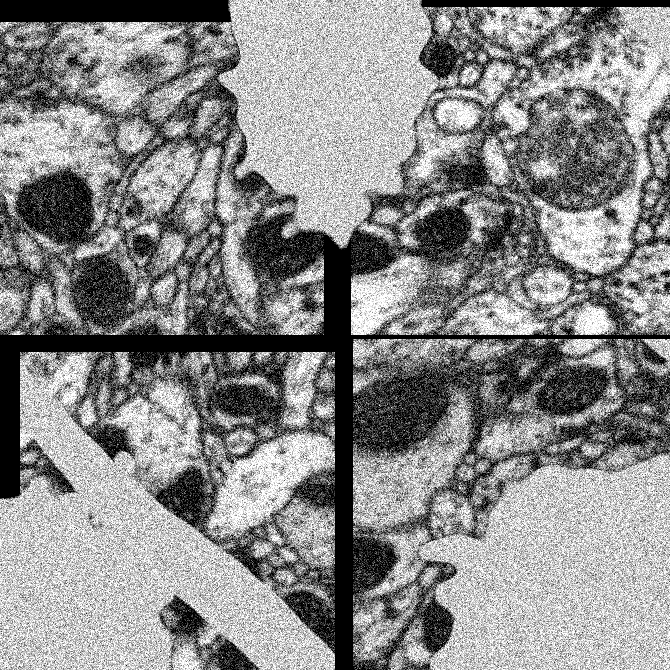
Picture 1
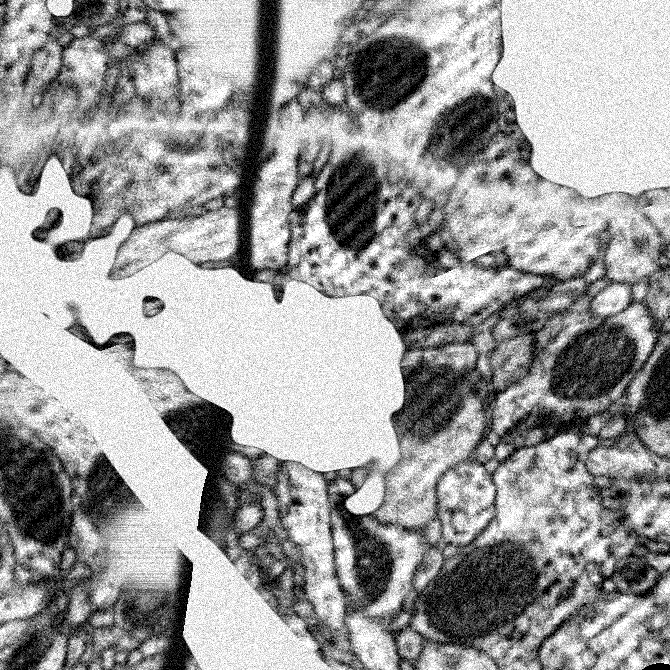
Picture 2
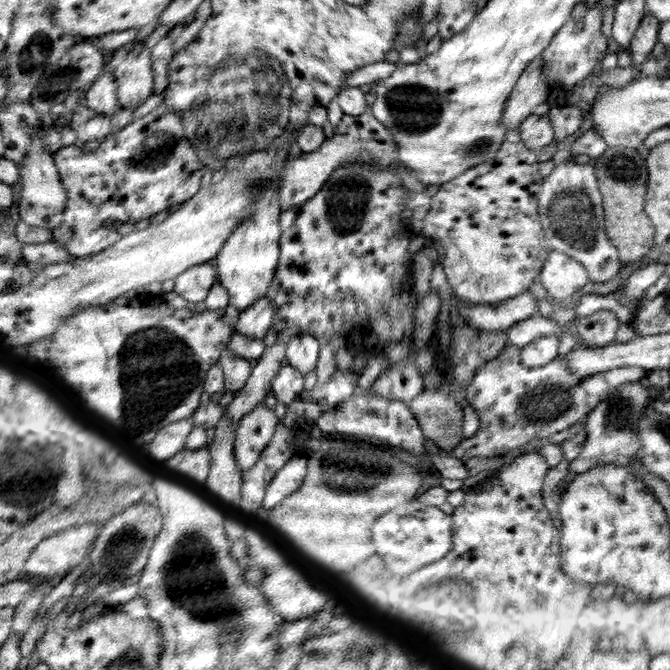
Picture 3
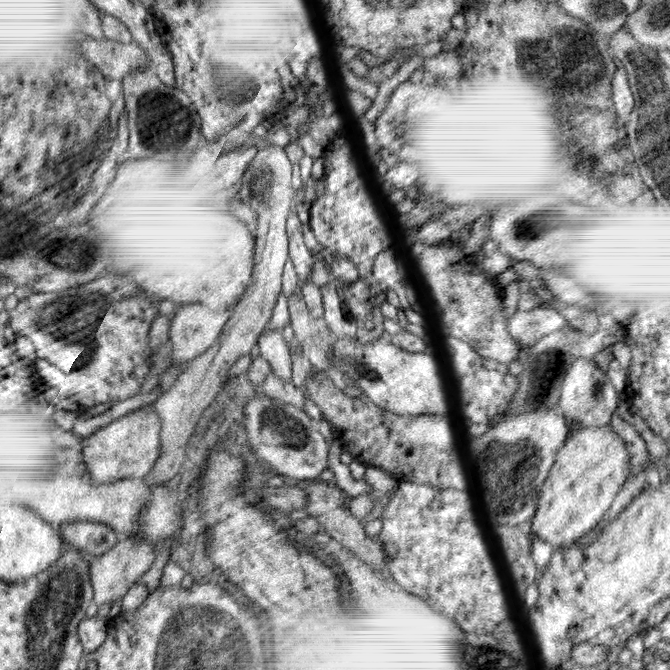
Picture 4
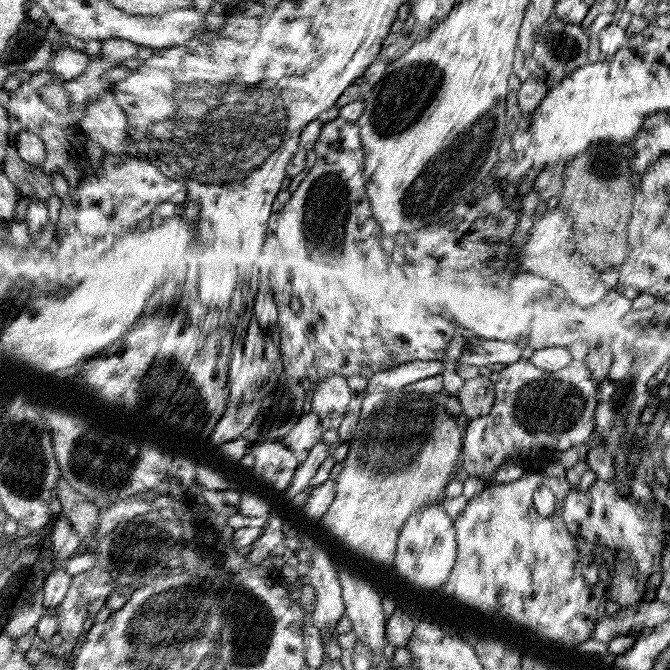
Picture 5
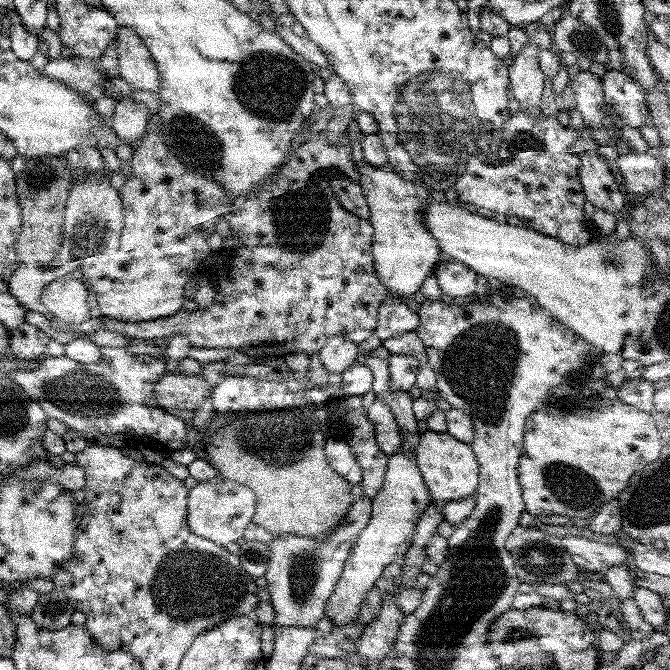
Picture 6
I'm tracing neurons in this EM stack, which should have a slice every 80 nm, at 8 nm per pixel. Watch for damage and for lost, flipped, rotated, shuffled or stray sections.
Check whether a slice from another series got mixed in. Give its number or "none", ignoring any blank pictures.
4

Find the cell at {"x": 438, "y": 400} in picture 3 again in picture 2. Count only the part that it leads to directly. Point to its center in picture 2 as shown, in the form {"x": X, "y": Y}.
{"x": 512, "y": 363}

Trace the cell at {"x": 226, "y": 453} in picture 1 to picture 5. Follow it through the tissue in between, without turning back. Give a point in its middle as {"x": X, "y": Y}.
{"x": 648, "y": 72}

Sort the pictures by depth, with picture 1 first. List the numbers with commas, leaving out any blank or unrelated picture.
1, 5, 2, 6, 3

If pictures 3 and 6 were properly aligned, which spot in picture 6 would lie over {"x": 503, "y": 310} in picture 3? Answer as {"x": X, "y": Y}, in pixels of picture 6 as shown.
{"x": 122, "y": 322}

